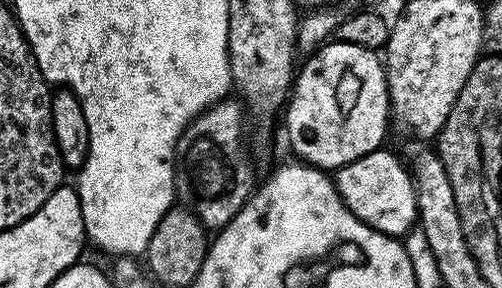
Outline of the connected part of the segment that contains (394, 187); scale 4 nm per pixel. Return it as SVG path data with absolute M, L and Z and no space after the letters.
M381 148L341 166L335 171L336 190L342 196L346 208L358 216L370 228L399 239L408 229L417 225L416 187L412 184L409 167L388 148Z

